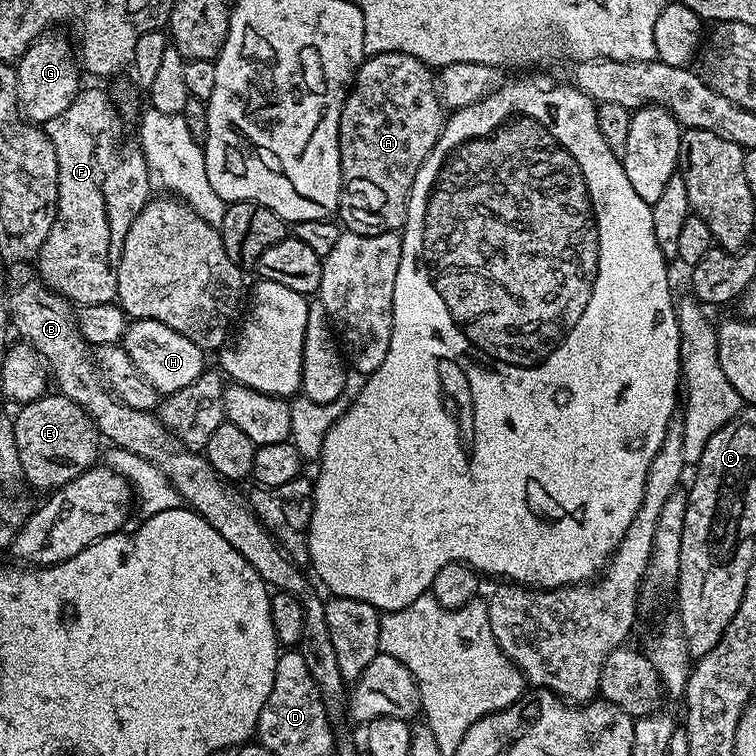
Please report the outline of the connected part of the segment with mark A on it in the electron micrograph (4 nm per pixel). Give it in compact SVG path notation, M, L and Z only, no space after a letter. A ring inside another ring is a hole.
M387 52L377 56L368 56L365 59L356 72L356 78L350 85L350 91L345 95L342 114L340 115L340 183L342 187L340 189L338 216L347 231L357 232L358 234L382 234L383 232L400 232L403 229L408 213L410 190L414 186L414 178L418 174L422 162L426 162L430 150L434 150L434 142L438 142L438 138L442 134L445 119L446 109L440 103L438 80L429 65L423 64L421 60L410 54L402 54L401 52Z

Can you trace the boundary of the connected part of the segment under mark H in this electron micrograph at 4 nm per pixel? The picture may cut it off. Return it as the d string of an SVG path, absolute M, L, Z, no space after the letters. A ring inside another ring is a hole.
M132 320L127 330L124 331L122 347L130 356L130 362L138 366L138 372L150 386L154 386L156 392L167 394L182 390L182 386L190 386L206 371L204 364L205 349L194 346L190 338L178 334L178 330L170 330L162 322L153 320Z

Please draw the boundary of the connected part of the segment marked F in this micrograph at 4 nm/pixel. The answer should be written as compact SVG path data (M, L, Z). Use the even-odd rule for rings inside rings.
M85 87L74 98L74 102L70 102L70 106L66 106L66 110L62 110L62 114L58 114L58 118L50 118L50 122L46 126L46 131L50 142L54 146L54 154L58 154L58 202L56 203L56 217L54 218L54 226L50 226L50 234L46 238L46 242L42 246L38 257L38 276L43 280L49 288L55 290L65 300L76 306L86 304L110 304L116 300L116 287L118 286L118 266L120 265L120 251L126 242L126 234L130 230L130 226L134 222L134 218L138 218L138 214L143 210L144 205L150 199L148 193L148 180L150 184L150 173L146 166L146 158L139 147L124 149L124 124L122 113L116 107L113 97L108 96L100 88Z

